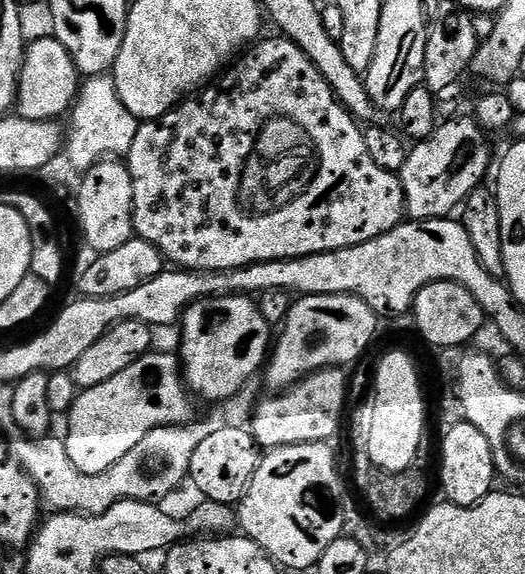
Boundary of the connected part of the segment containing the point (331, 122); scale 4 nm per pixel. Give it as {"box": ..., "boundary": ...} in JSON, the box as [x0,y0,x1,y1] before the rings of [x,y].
{"box":[125,39,407,272],"boundary":[[[265,39],[256,42],[246,53],[240,54],[210,86],[194,97],[184,99],[161,117],[140,122],[132,148],[125,154],[125,162],[133,181],[131,221],[134,234],[149,241],[149,245],[159,250],[172,268],[224,272],[265,261],[300,259],[306,255],[340,251],[353,245],[361,245],[365,241],[373,241],[373,237],[381,237],[404,222],[407,202],[399,176],[394,171],[381,169],[381,165],[377,165],[377,161],[369,157],[369,149],[363,136],[364,128],[341,106],[325,77],[321,77],[313,61],[309,61],[309,57],[301,53],[292,39]]]}

